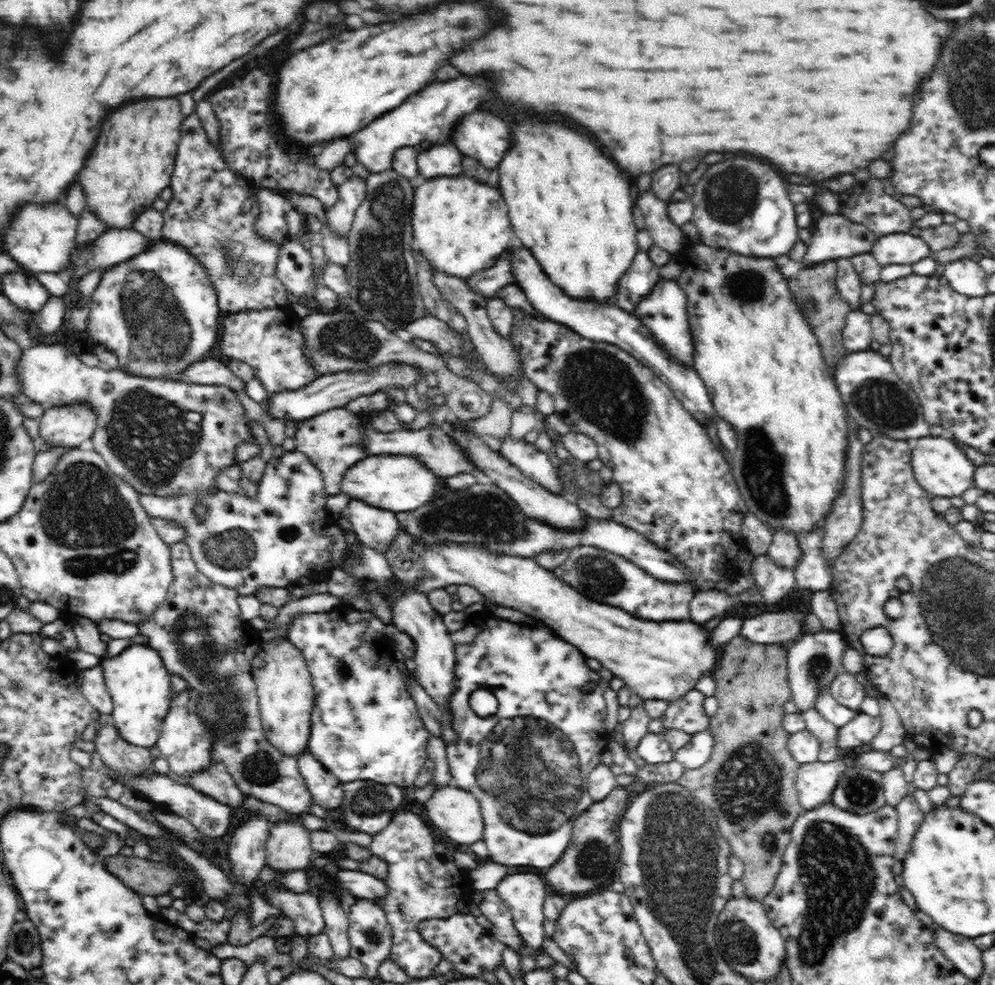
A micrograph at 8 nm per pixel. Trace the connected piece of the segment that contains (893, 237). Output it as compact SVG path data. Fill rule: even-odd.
M890 233L878 237L871 250L882 267L892 264L912 266L914 262L933 254L927 242L910 233Z

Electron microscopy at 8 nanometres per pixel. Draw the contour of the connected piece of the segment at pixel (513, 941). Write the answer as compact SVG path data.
M496 889L483 890L484 898L477 905L482 914L492 923L491 931L514 951L518 952L526 944L515 929L510 909L500 899Z

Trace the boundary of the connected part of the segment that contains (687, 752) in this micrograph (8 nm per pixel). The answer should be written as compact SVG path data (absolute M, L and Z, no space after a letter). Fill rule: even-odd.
M708 731L698 732L690 737L690 741L675 753L675 760L680 762L685 770L696 770L704 766L712 755L714 736Z

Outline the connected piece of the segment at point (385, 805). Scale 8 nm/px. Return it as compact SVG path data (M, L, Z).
M356 780L342 785L344 804L342 816L346 806L346 824L360 824L362 828L353 831L366 830L371 836L374 832L384 830L388 820L392 819L392 812L407 803L402 787L394 784L379 784L372 780Z

